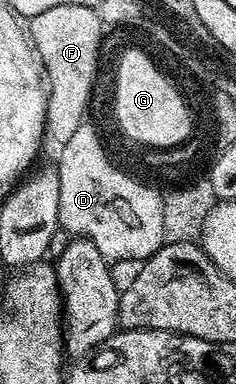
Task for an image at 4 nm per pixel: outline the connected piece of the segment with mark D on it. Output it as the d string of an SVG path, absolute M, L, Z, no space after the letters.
M82 124L77 128L77 132L70 137L69 142L65 144L63 153L57 161L57 169L59 172L59 183L61 184L61 200L59 201L59 224L64 231L68 230L68 235L82 236L88 238L93 244L97 244L97 248L101 252L101 256L107 259L112 264L118 264L118 262L131 262L135 261L135 264L142 263L144 260L153 257L160 248L165 244L163 238L162 227L160 225L160 205L159 198L156 197L151 190L143 189L143 186L132 185L127 178L124 178L122 174L116 173L116 170L112 170L111 166L107 165L107 161L104 161L103 154L99 151L99 144L96 142L95 137L100 134L100 131L96 127L91 127L89 124Z

